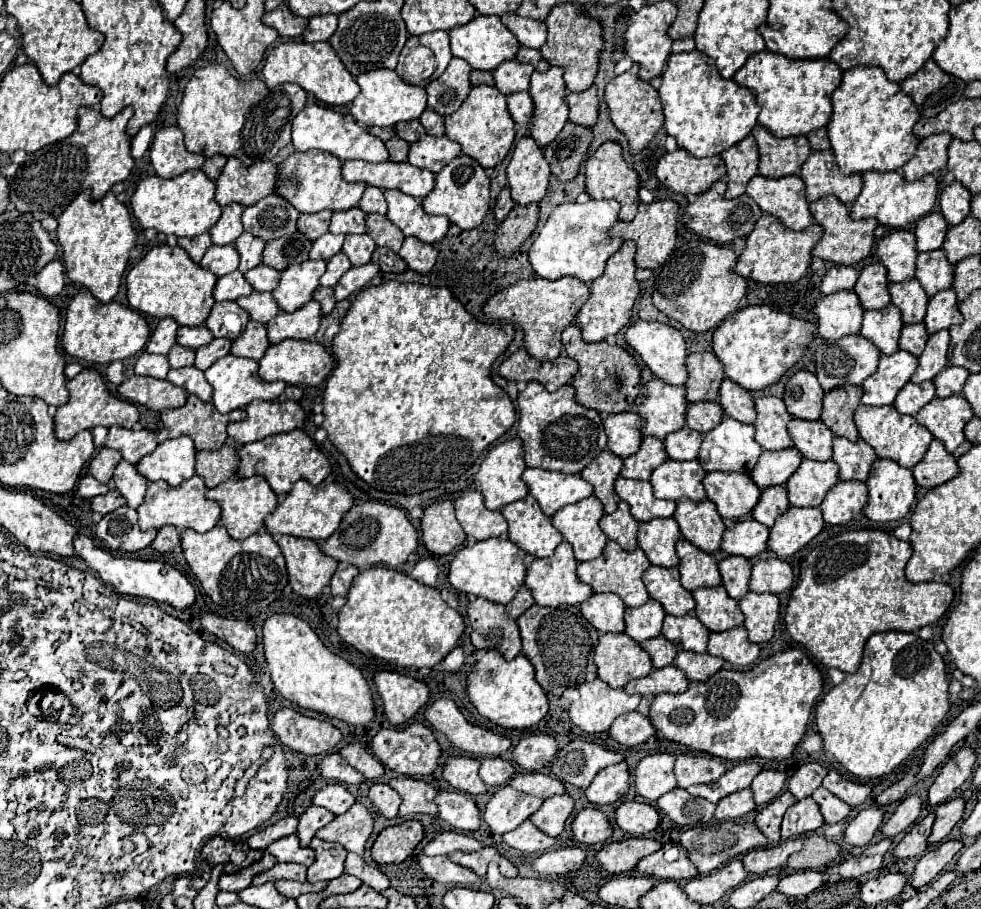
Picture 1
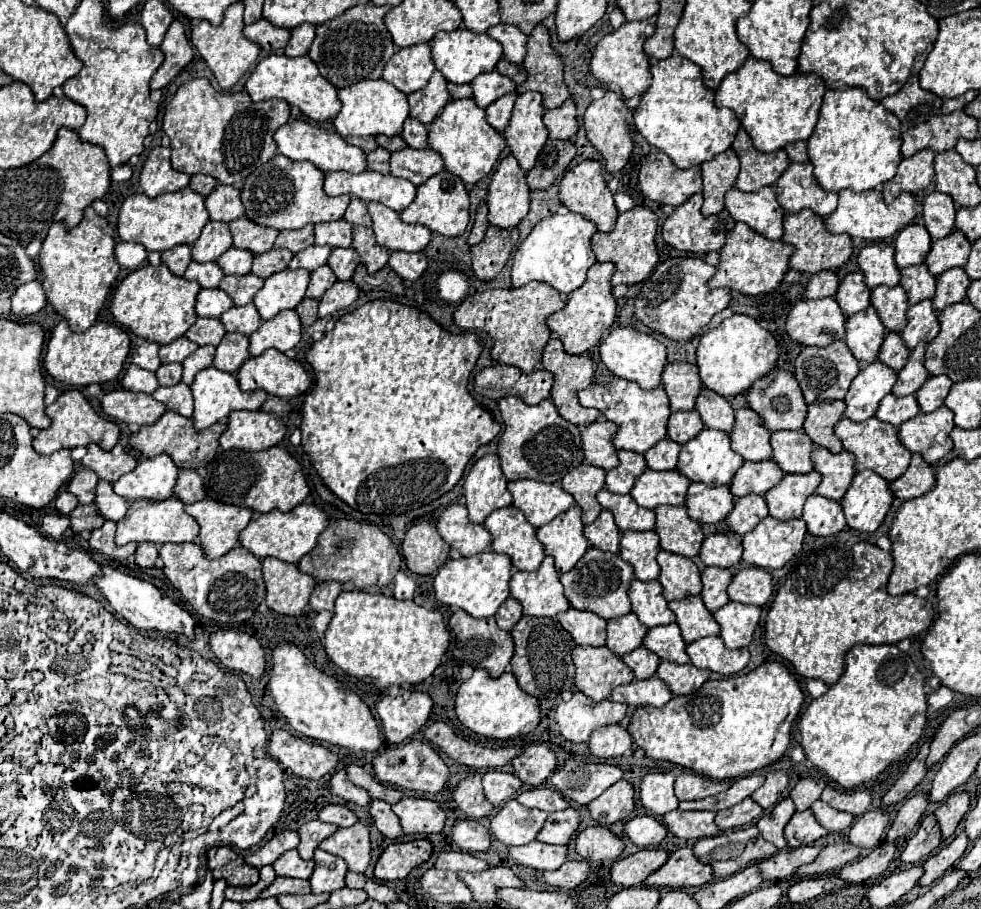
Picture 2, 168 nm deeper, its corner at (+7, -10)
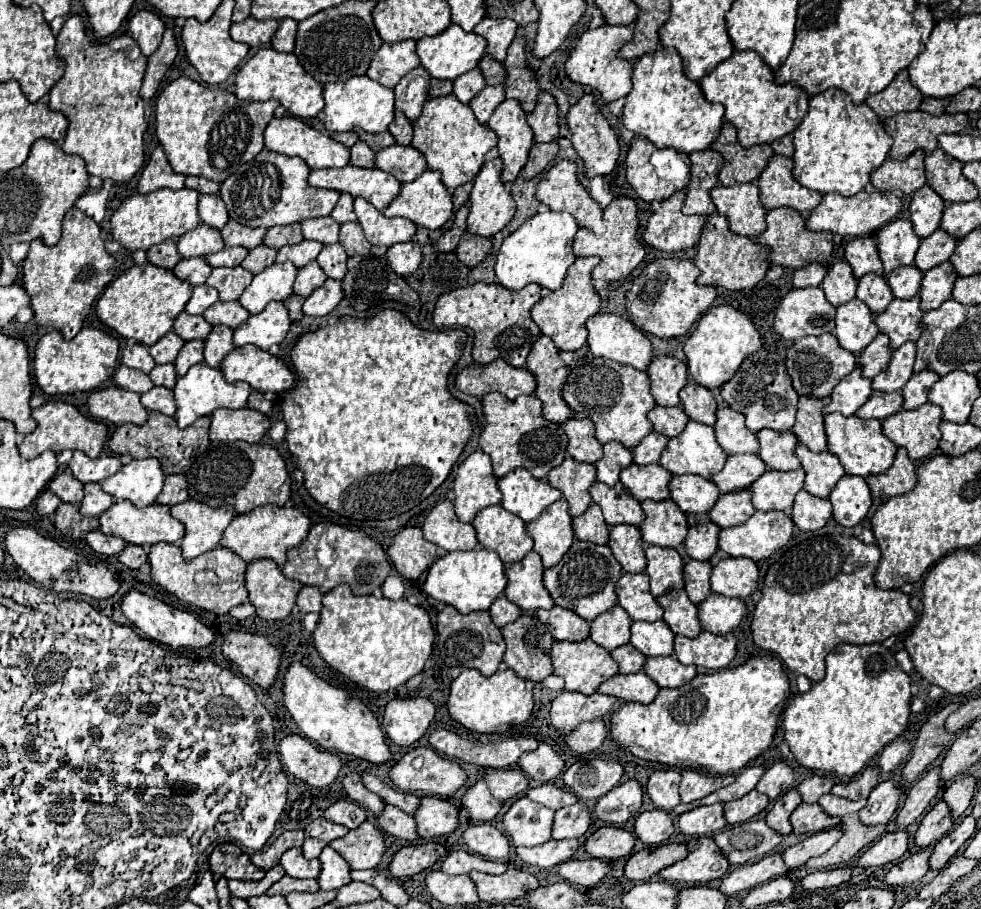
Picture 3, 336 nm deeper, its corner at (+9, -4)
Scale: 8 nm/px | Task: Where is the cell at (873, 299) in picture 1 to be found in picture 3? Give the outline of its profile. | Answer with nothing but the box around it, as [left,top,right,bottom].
[820,262,858,306]

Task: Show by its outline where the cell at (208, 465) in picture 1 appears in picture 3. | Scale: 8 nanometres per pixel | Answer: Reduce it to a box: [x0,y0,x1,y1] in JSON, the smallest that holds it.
[156,474,188,506]

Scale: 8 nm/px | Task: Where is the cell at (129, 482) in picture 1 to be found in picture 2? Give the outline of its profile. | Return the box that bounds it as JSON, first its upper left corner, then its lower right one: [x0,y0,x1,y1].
[96,480,128,522]

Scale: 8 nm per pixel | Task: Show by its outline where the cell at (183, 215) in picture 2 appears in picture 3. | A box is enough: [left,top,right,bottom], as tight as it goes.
[110,188,200,250]

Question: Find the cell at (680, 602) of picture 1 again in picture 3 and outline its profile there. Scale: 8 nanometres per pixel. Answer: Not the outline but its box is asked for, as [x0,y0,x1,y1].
[616,574,662,622]

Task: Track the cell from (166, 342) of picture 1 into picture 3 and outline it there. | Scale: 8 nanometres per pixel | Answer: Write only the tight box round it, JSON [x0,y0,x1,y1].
[122,342,156,374]

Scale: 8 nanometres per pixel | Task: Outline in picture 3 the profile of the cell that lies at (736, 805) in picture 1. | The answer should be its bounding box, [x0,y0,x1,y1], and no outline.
[724,790,770,824]

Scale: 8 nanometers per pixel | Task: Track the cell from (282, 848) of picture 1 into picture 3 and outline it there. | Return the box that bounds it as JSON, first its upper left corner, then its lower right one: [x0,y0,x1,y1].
[280,848,320,878]

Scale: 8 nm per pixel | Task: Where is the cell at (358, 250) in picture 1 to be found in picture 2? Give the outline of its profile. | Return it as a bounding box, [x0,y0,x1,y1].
[328,248,360,280]

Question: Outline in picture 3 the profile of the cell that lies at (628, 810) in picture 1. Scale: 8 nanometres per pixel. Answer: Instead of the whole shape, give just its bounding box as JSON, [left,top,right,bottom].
[636,810,674,846]

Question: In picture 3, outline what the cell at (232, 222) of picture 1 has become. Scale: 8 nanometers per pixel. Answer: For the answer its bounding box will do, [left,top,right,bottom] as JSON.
[176,224,224,258]

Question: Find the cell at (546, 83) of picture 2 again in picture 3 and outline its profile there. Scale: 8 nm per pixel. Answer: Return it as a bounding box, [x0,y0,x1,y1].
[502,38,540,112]

